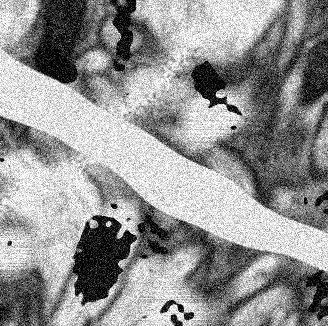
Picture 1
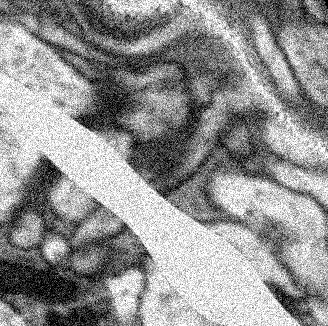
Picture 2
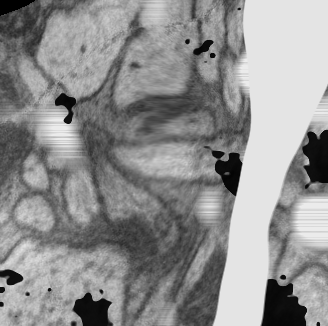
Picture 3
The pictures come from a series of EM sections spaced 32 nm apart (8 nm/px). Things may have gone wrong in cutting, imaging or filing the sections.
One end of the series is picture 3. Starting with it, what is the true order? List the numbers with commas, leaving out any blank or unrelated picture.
3, 1, 2

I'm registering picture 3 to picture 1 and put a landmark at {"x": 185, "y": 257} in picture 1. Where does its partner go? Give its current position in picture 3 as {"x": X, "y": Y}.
{"x": 233, "y": 106}

